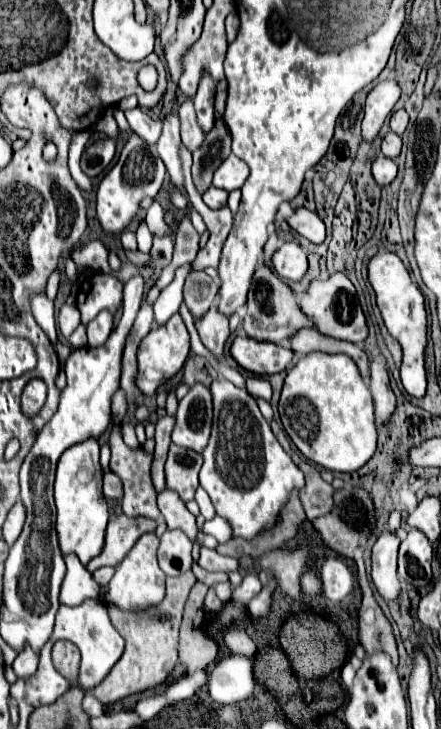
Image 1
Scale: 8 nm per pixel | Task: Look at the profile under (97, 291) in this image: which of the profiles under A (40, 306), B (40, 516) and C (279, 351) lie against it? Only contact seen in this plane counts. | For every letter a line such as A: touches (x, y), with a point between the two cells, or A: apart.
A: apart
B: touches (123, 294)
C: apart

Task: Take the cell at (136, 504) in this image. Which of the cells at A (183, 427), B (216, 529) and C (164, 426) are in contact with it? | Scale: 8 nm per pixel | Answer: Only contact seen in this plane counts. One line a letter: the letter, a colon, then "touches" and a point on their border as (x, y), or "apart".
A: apart
B: apart
C: touches (151, 474)

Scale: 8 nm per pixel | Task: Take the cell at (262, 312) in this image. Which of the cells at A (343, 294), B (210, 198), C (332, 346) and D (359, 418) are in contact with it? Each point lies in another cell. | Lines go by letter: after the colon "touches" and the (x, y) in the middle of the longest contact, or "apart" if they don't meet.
A: touches (305, 314)
B: apart
C: touches (297, 330)
D: apart

